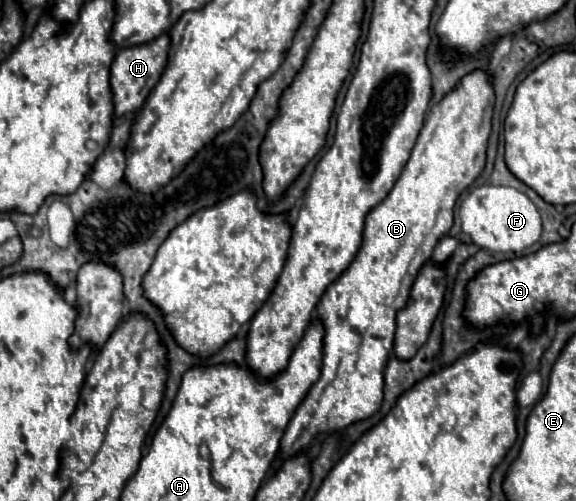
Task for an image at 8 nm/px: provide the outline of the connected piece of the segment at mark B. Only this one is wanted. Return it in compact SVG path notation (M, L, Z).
M474 69L464 75L454 91L430 107L424 127L418 135L418 141L410 153L410 159L396 181L394 189L380 201L368 215L364 223L364 239L360 251L348 269L326 289L318 303L316 317L324 323L324 365L320 379L312 385L300 409L296 409L288 429L282 437L280 449L282 457L292 457L300 451L306 451L318 433L330 433L344 429L354 421L374 415L382 403L382 375L386 361L394 349L394 331L396 315L406 307L410 289L418 275L418 269L432 257L432 251L440 237L448 233L454 217L454 203L458 195L482 173L486 163L486 145L490 137L490 121L494 109L494 87L486 79L484 69Z

